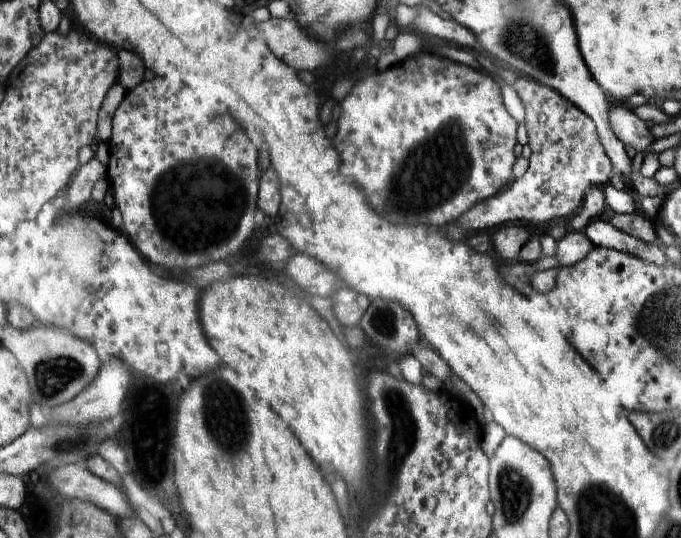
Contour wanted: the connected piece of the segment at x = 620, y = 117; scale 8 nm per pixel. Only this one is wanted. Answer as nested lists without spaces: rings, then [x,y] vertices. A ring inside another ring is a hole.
[[[624,104],[612,105],[610,119],[615,135],[625,145],[628,144],[637,152],[646,152],[652,146],[652,142],[654,142],[652,132],[636,114],[626,110]]]

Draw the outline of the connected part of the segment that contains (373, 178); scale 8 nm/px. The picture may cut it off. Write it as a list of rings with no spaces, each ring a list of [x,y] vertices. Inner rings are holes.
[[[426,51],[416,54],[411,59],[403,60],[392,68],[378,70],[376,74],[370,74],[366,78],[362,75],[355,82],[350,92],[348,92],[346,100],[342,102],[340,128],[338,128],[338,134],[334,136],[334,144],[340,150],[340,156],[344,156],[344,172],[348,172],[352,176],[352,180],[356,180],[356,184],[360,184],[360,188],[364,188],[364,192],[368,192],[368,200],[370,200],[372,208],[376,208],[376,212],[390,214],[392,218],[388,218],[388,220],[396,222],[396,224],[398,222],[404,222],[404,224],[428,222],[428,224],[444,226],[444,224],[454,222],[460,216],[466,214],[476,204],[483,203],[491,196],[498,195],[498,190],[502,190],[508,184],[508,180],[512,176],[512,166],[515,166],[516,120],[504,108],[500,88],[498,88],[496,80],[486,74],[486,70],[484,72],[472,70],[472,62],[466,62],[466,64],[452,62],[452,59],[448,57],[442,56],[440,58],[440,55]]]

